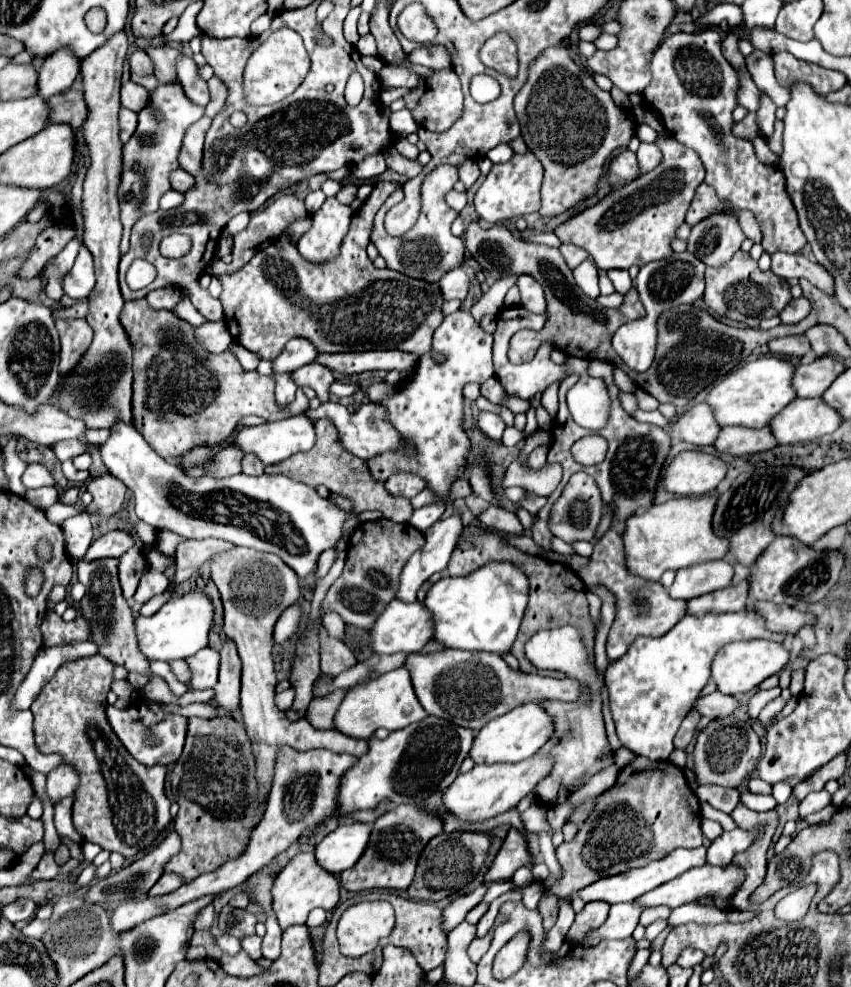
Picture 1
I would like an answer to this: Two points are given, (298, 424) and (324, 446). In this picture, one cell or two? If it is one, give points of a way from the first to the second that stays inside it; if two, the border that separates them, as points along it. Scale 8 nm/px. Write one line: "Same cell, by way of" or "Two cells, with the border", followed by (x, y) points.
Two cells, with the border (266, 466), (281, 463), (281, 461), (288, 459), (291, 455), (295, 455), (295, 453), (307, 452), (309, 449), (312, 449), (316, 441), (314, 422)

